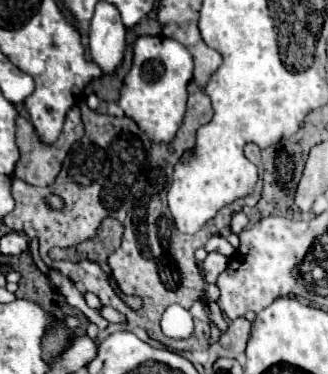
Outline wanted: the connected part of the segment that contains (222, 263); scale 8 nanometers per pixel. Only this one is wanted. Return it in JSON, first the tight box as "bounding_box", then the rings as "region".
{"bounding_box":[199,253,227,283],"region":[[[209,253],[205,257],[205,261],[201,261],[199,267],[201,267],[201,273],[203,273],[205,281],[207,283],[215,283],[217,275],[221,271],[225,271],[225,267],[227,267],[227,257],[221,255],[221,253]]]}

